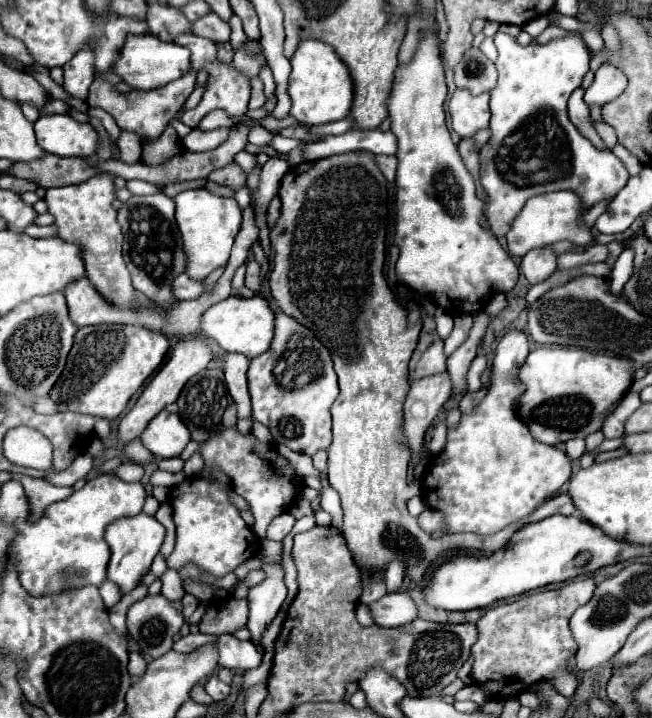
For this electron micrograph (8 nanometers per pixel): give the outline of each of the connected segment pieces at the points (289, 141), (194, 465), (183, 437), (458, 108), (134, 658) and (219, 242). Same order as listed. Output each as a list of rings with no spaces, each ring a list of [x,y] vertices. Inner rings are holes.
[[[277,134],[274,136],[270,146],[280,153],[288,153],[290,150],[300,145],[300,143],[304,142],[292,138],[286,138]]]
[[[196,452],[190,460],[186,460],[186,464],[184,464],[184,474],[186,474],[186,476],[198,476],[202,470],[204,470],[204,460],[202,460],[200,452]]]
[[[162,410],[148,422],[142,442],[156,458],[176,458],[190,442],[190,432],[178,414]]]
[[[456,88],[448,102],[452,128],[464,138],[474,136],[480,128],[486,128],[490,122],[490,94],[484,92],[480,96],[472,96],[466,90]]]
[[[130,652],[130,664],[128,664],[130,676],[142,676],[144,670],[146,670],[146,658],[140,652]]]
[[[204,188],[180,192],[174,198],[174,202],[176,202],[176,222],[178,222],[178,228],[182,232],[184,250],[188,256],[186,272],[193,279],[205,279],[216,268],[226,266],[234,239],[240,230],[242,210],[238,208],[234,198],[214,196]],[[188,240],[194,240],[194,242],[188,244]]]

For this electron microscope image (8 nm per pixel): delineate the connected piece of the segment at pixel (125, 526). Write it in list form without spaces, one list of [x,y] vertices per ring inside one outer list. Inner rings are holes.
[[[140,512],[138,516],[132,516],[132,518],[116,520],[114,524],[108,526],[106,542],[110,544],[112,556],[108,562],[106,576],[110,582],[114,582],[120,588],[122,594],[128,594],[130,590],[134,590],[142,582],[142,576],[150,570],[150,564],[162,546],[164,532],[166,532],[164,526],[156,518],[146,516],[144,512]]]

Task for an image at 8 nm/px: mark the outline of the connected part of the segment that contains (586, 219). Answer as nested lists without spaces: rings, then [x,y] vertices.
[[[600,202],[600,204],[598,204],[598,206],[594,206],[590,212],[586,212],[586,214],[582,216],[584,226],[586,226],[586,228],[592,228],[592,226],[594,226],[594,222],[596,222],[596,218],[598,218],[598,216],[600,216],[600,214],[606,210],[606,206],[608,206],[608,204]]]

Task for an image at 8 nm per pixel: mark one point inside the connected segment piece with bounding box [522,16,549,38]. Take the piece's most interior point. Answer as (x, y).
(536, 26)

